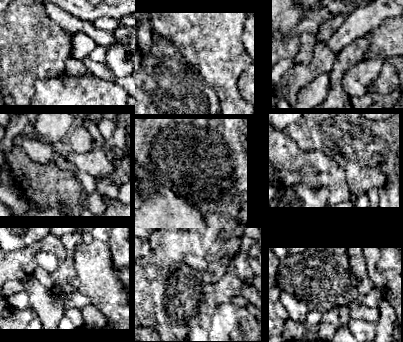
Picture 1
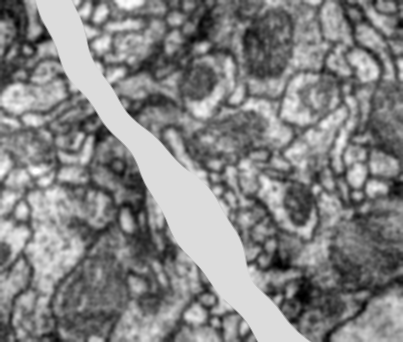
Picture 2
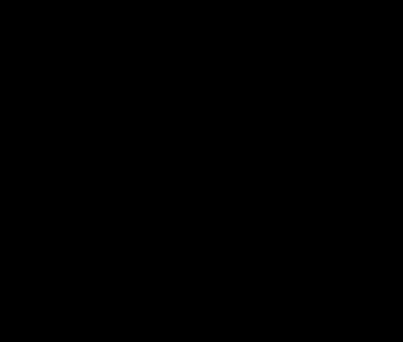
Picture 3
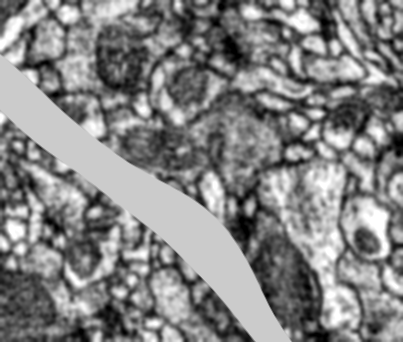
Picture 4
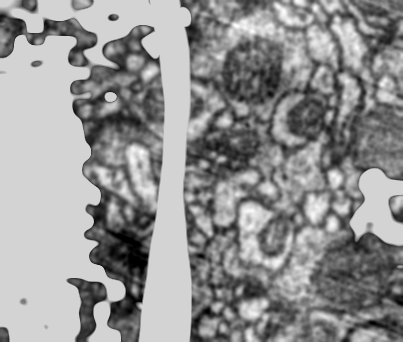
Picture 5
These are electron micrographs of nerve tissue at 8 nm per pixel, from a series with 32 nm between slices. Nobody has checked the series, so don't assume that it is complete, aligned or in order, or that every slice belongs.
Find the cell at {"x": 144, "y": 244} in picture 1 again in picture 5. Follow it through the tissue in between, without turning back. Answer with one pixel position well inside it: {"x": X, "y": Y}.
{"x": 289, "y": 15}

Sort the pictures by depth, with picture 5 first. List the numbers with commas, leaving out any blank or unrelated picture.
5, 2, 4, 1

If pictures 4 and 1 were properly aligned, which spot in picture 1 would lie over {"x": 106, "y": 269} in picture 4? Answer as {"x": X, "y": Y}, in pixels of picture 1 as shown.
{"x": 40, "y": 237}

